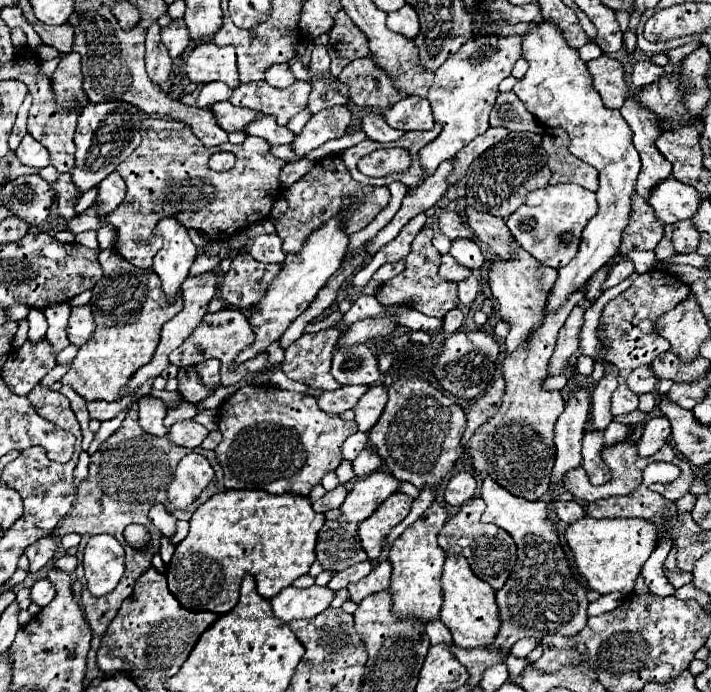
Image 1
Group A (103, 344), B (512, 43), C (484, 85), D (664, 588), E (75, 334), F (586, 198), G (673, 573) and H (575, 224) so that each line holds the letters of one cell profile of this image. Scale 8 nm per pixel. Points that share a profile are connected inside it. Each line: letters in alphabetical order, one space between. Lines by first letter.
A
B C
D
E
F H
G

